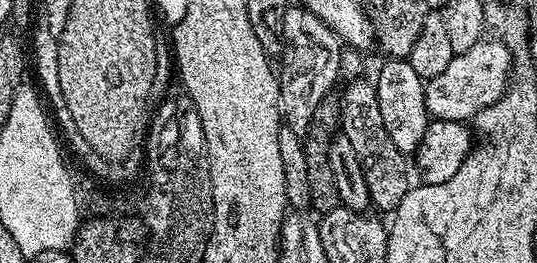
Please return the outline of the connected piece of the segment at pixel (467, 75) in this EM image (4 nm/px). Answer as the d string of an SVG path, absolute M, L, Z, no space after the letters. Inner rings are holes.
M483 37L468 53L455 55L440 77L425 80L426 109L431 120L443 119L465 124L473 120L508 89L512 79L512 56L496 37Z

